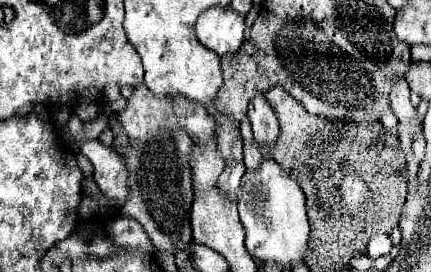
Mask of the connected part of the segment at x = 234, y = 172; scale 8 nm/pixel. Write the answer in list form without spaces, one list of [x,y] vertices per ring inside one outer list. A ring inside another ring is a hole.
[[[228,164],[226,170],[218,178],[218,188],[228,196],[236,196],[244,170],[246,170],[244,164]]]

